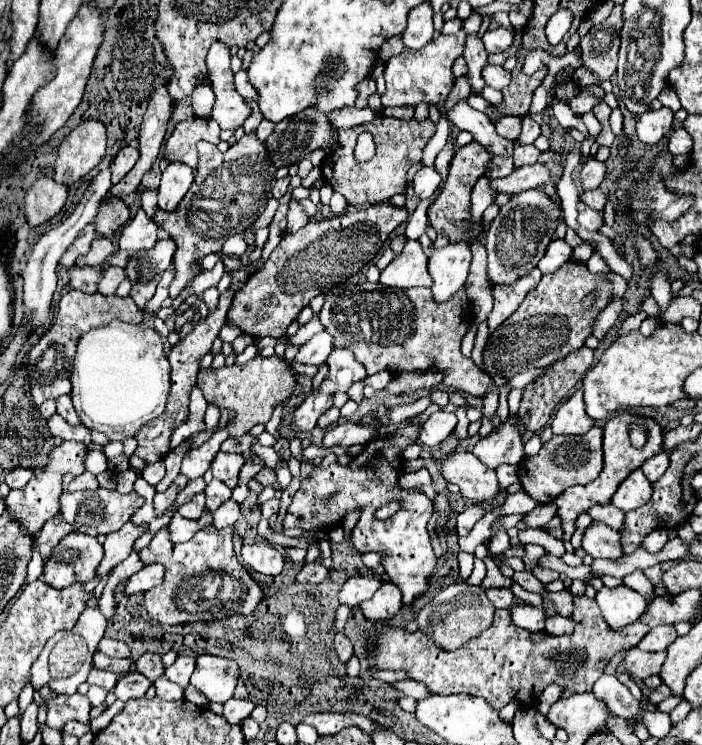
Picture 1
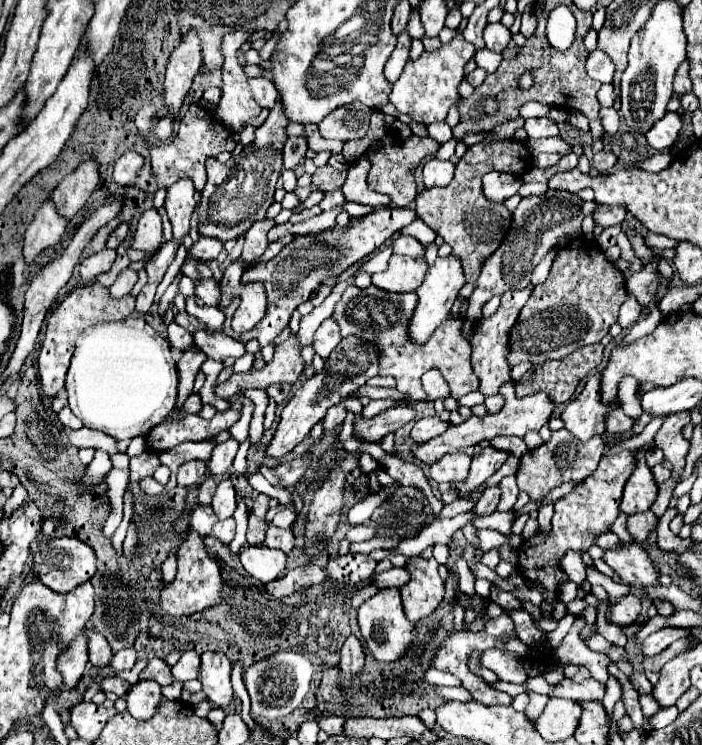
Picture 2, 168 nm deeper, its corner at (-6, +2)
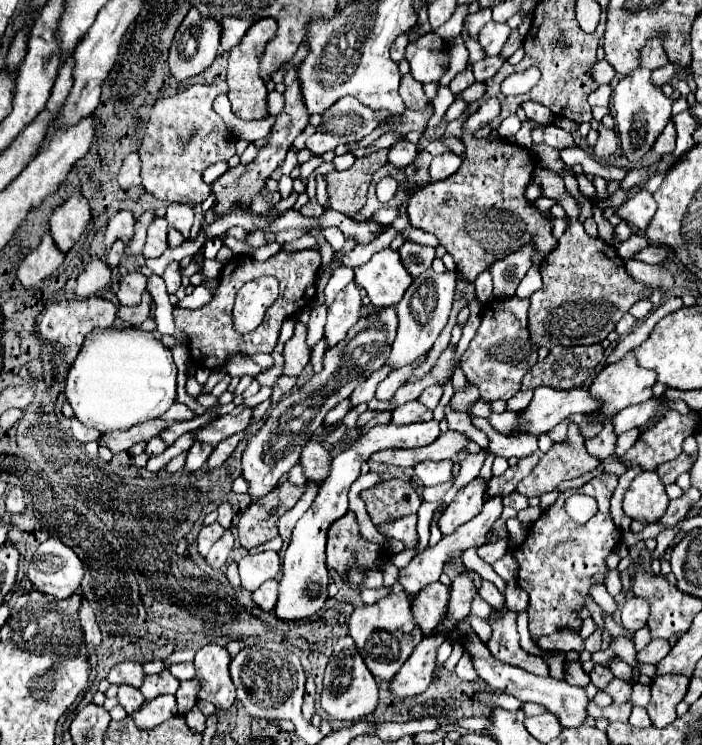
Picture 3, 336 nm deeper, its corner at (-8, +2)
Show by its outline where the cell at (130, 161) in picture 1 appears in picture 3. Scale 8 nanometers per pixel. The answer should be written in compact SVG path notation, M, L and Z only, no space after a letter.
M130 153L124 159L122 169L118 173L118 185L122 189L130 189L130 187L140 185L140 157L138 157L138 153Z

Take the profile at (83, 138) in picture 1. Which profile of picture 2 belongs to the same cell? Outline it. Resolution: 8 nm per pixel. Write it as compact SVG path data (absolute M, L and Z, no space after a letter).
M94 161L82 163L74 173L66 175L54 189L52 201L56 205L56 211L70 221L86 205L96 185L98 185L96 163Z

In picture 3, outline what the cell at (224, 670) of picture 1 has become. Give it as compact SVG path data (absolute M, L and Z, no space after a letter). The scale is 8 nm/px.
M206 645L202 647L196 657L196 679L200 681L202 689L198 699L210 701L216 709L224 711L236 701L236 687L230 677L230 655L220 645Z

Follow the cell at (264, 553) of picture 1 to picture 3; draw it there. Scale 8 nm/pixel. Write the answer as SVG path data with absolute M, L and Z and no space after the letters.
M262 551L254 555L246 555L238 563L242 587L248 591L256 591L264 581L276 579L280 573L280 557L276 551Z

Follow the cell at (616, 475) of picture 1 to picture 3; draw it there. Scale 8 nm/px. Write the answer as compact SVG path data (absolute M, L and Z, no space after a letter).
M602 473L600 477L592 477L586 485L576 489L576 493L592 495L598 503L598 513L586 525L574 523L568 517L564 509L568 491L560 493L556 503L542 511L540 519L528 529L526 541L518 549L512 549L512 555L518 561L518 585L530 595L528 615L530 635L534 641L542 635L558 631L562 625L580 629L582 619L576 615L576 609L584 605L590 583L604 581L604 575L608 573L606 557L614 551L614 547L618 547L622 535L610 515L610 499L616 485L616 475Z

